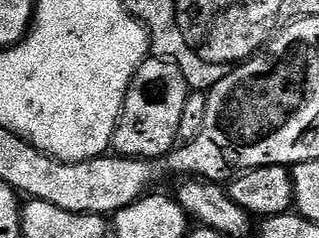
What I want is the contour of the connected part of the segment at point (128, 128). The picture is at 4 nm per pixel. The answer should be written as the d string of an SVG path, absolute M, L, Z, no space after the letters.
M155 56L145 58L140 67L136 69L136 74L132 77L130 88L124 97L124 107L112 137L111 149L121 158L146 158L149 160L167 158L173 150L177 149L180 137L178 124L182 121L182 108L186 108L189 93L188 81L184 79L182 72L173 62Z

